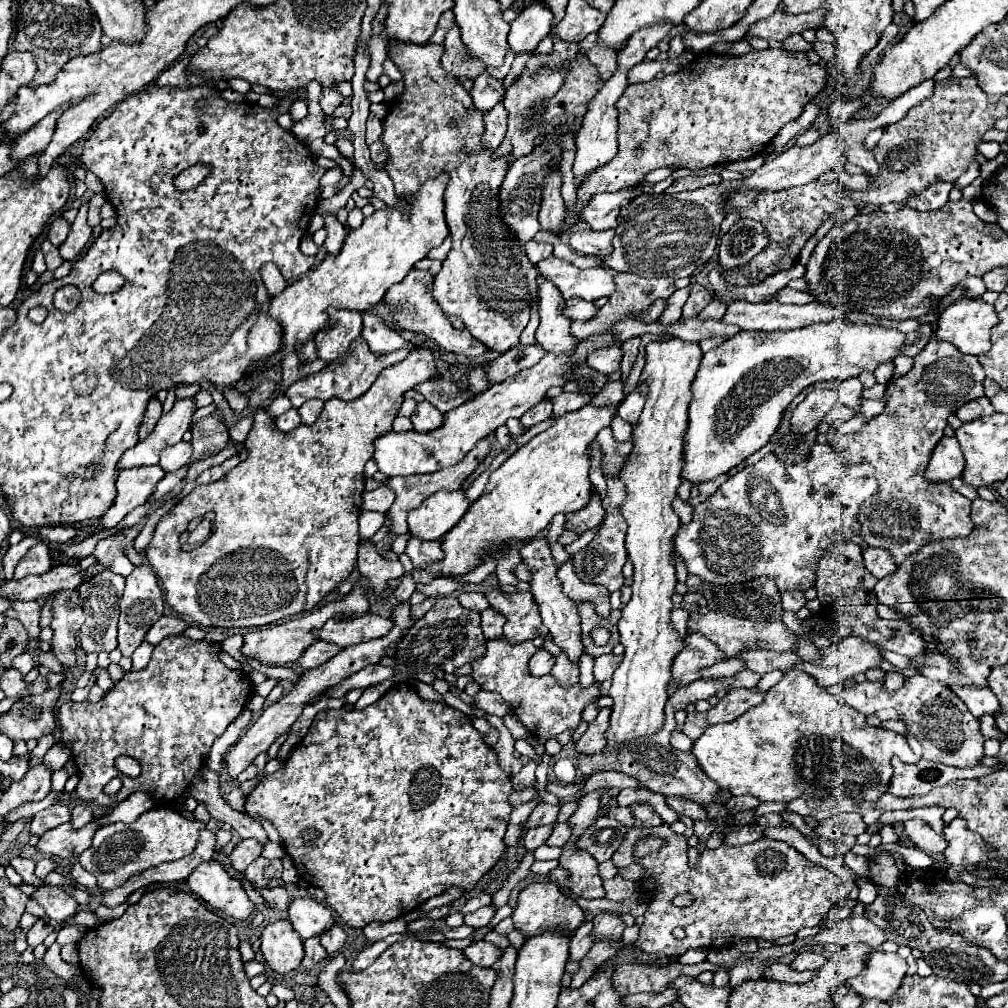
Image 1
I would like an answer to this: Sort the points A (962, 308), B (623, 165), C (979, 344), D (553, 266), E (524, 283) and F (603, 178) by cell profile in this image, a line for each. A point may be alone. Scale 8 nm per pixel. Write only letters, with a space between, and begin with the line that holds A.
A C
B F
D
E

